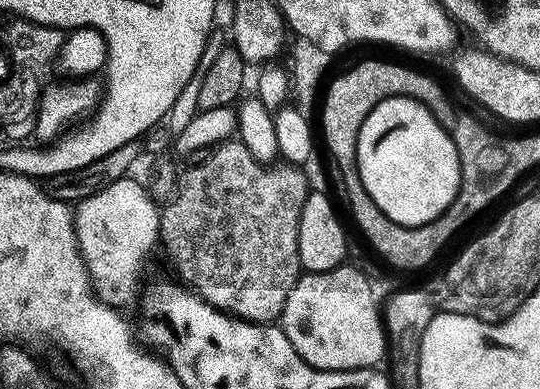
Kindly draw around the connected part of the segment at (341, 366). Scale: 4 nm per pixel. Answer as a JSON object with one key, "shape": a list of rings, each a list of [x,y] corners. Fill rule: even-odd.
{"shape":[[[348,266],[301,274],[294,289],[290,289],[290,297],[286,297],[284,312],[278,320],[290,345],[294,345],[298,354],[318,371],[367,371],[380,365],[380,362],[383,364],[386,359],[386,332],[381,308],[378,303],[376,307],[367,277],[358,268]]]}

